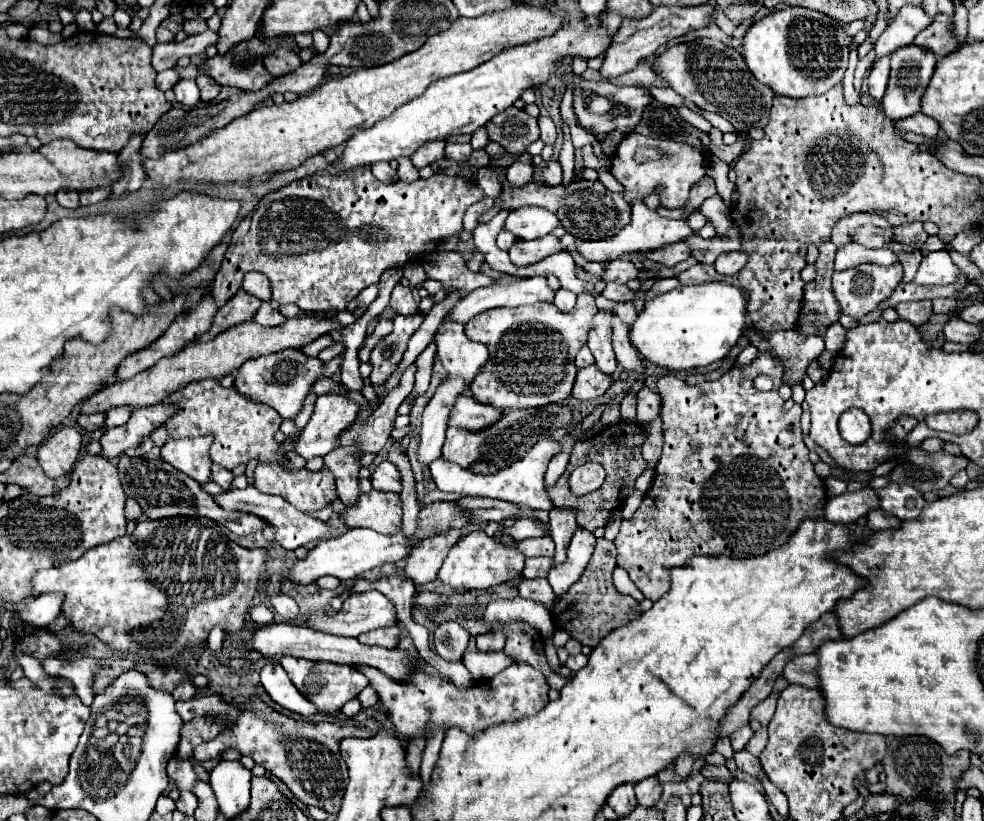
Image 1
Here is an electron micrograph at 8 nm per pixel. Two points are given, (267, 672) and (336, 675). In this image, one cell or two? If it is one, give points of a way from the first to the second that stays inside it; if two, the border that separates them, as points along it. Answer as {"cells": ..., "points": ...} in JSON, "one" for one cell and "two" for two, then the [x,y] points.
{"cells":"two","points":[[278,660],[281,667],[284,668],[286,674],[290,677],[290,680],[294,683],[294,686],[310,702],[313,702],[318,707],[319,715]]}

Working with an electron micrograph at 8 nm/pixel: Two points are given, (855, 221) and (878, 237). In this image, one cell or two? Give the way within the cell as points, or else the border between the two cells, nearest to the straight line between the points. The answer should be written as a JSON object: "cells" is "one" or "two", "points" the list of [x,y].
{"cells":"two","points":[[853,242],[853,237],[856,235],[857,229],[860,229],[864,225],[873,224],[875,226],[879,226],[879,228],[892,228]]}

